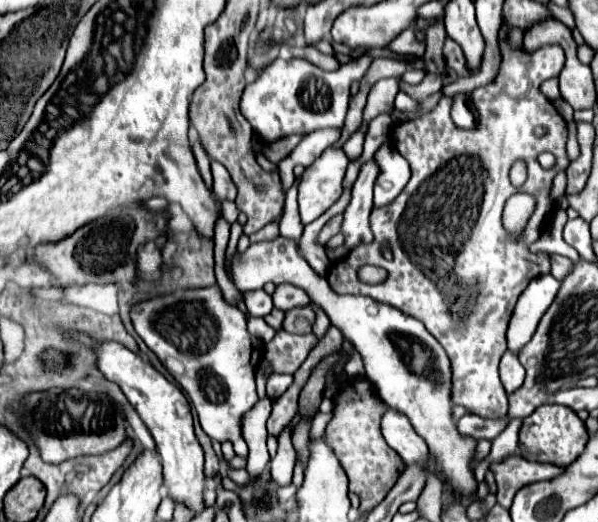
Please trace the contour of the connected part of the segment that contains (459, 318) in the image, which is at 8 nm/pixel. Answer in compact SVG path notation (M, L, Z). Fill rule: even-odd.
M505 21L499 33L503 63L497 79L471 93L471 101L479 113L478 125L469 131L457 129L449 117L451 99L447 97L443 97L439 105L427 115L397 125L393 133L393 145L409 161L411 179L391 205L373 209L371 229L373 229L375 241L371 243L371 247L353 249L341 263L337 261L335 265L331 265L331 271L327 273L327 281L333 291L367 295L423 321L427 331L435 339L439 339L443 349L449 353L449 361L453 367L453 391L451 391L453 403L465 405L469 413L477 413L479 417L485 417L485 419L499 419L507 413L507 393L499 379L499 361L507 351L505 333L507 333L507 325L515 309L515 303L519 295L525 291L525 287L529 285L529 281L549 273L551 269L549 255L529 253L527 245L535 243L541 237L543 221L547 221L547 217L553 215L555 201L551 199L551 185L555 175L567 169L569 165L569 157L565 151L567 123L555 111L551 101L539 91L539 83L543 83L549 77L557 77L561 73L565 63L563 49L559 45L545 45L533 53L527 53L523 49L513 51L503 41L507 29L509 29L509 23ZM537 125L547 127L545 137L533 135L533 129ZM543 151L551 151L557 157L555 167L549 171L543 169L537 161L537 155ZM515 161L525 161L527 165L527 181L519 189L513 187L509 181L509 171ZM517 191L531 193L537 199L537 209L529 219L521 241L515 241L513 237L509 237L501 225L503 205ZM413 193L417 193L417 229L413 229L413 213L409 213L409 201L413 201ZM381 241L389 241L391 251L395 255L393 261L385 261L381 257L381 251L379 251ZM367 263L387 269L389 271L387 281L379 285L361 283L357 279L357 269Z

